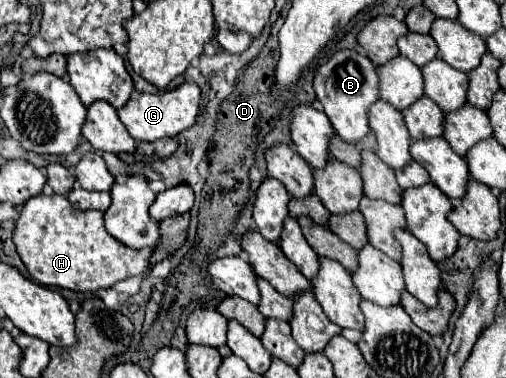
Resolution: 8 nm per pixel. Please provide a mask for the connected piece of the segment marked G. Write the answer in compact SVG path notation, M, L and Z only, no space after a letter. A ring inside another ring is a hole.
M183 82L181 86L165 90L161 94L141 94L135 90L127 100L127 104L117 110L117 114L119 120L125 124L127 132L137 142L155 142L161 138L173 138L181 130L193 126L199 112L199 100L201 100L201 90L195 82Z

